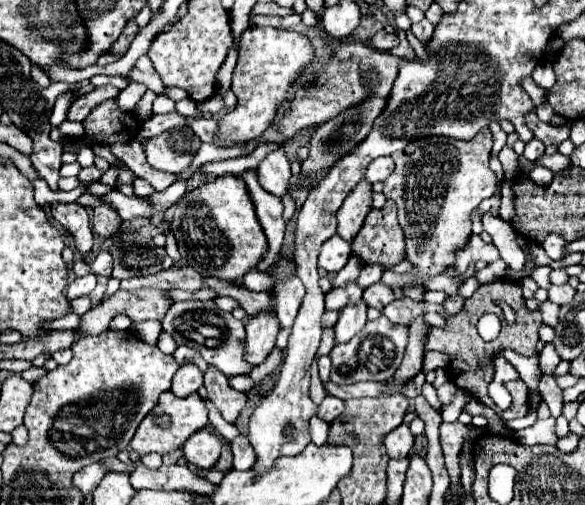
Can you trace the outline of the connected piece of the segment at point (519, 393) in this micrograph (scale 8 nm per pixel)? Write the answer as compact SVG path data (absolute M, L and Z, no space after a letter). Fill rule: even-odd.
M513 382L506 385L507 390L512 396L512 405L515 416L524 417L527 414L529 394L524 394L525 387L513 387Z

